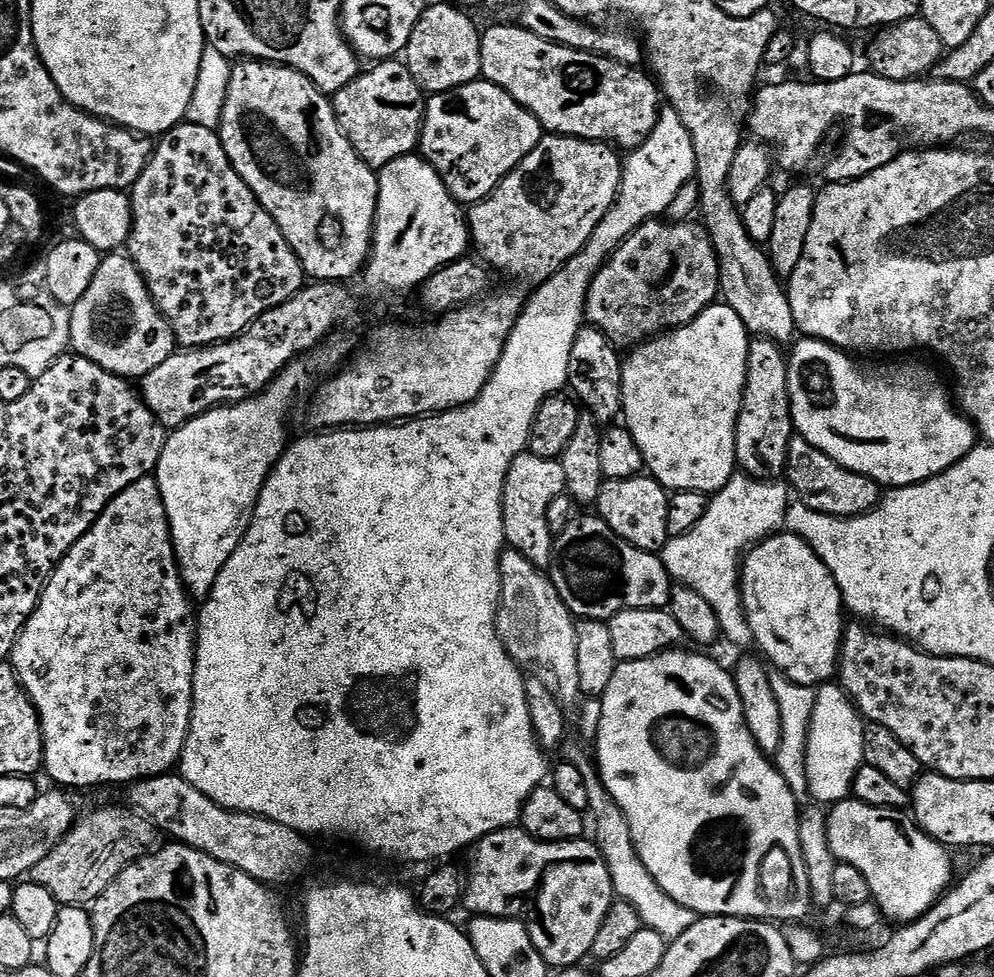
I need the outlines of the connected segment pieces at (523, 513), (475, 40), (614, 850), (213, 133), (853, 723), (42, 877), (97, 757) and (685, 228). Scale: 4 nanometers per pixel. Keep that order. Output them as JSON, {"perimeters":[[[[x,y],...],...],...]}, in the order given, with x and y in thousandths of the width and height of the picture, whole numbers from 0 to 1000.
{"perimeters":[[[[526,463],[513,477],[507,494],[507,552],[514,564],[525,567],[538,581],[550,582],[555,574],[557,540],[551,537],[551,519],[569,504],[569,485],[562,471],[541,469],[536,463]]],[[[432,3],[412,35],[408,64],[412,76],[416,76],[416,84],[421,84],[429,96],[452,94],[484,81],[484,30],[479,29],[478,23],[470,16],[472,13],[464,8],[458,8],[455,4]]],[[[590,793],[590,809],[594,813],[595,838],[597,835],[601,845],[604,846],[604,857],[599,857],[598,863],[602,866],[602,870],[614,890],[617,914],[623,920],[634,923],[634,927],[638,927],[638,931],[642,931],[642,940],[647,949],[662,952],[662,956],[666,956],[666,960],[670,963],[681,962],[683,958],[690,956],[690,952],[694,952],[694,948],[700,946],[702,941],[700,934],[690,927],[678,923],[678,919],[674,919],[674,915],[670,915],[670,911],[666,911],[666,907],[662,907],[662,903],[656,898],[654,890],[650,890],[646,878],[642,878],[642,870],[638,866],[638,858],[634,854],[634,841],[630,841],[626,829],[616,820],[616,814],[608,808],[603,793]]],[[[182,125],[160,140],[156,144],[153,161],[149,163],[147,174],[143,174],[139,186],[131,193],[131,204],[133,207],[133,237],[129,242],[127,261],[130,266],[135,268],[135,272],[149,291],[153,307],[163,322],[169,327],[169,333],[173,335],[177,351],[182,357],[206,356],[212,352],[221,352],[225,348],[233,348],[237,344],[242,344],[265,319],[276,313],[284,313],[284,309],[296,305],[302,300],[302,296],[307,294],[308,284],[300,260],[296,260],[292,248],[286,246],[280,227],[276,227],[276,223],[272,223],[272,219],[260,207],[260,203],[254,198],[252,190],[247,190],[247,186],[239,178],[239,174],[235,174],[231,162],[227,162],[227,154],[223,149],[218,132]]],[[[844,699],[826,700],[820,705],[818,734],[815,735],[813,758],[811,759],[811,795],[814,797],[813,814],[822,824],[836,825],[857,815],[859,792],[869,781],[869,746],[867,736],[861,722],[854,716]]],[[[97,827],[86,835],[84,832],[58,866],[54,866],[54,870],[32,888],[31,904],[46,907],[62,927],[89,927],[96,923],[116,903],[119,895],[123,895],[123,890],[158,863],[153,840],[125,827]]],[[[144,487],[139,493],[135,493],[130,499],[123,502],[123,506],[115,509],[105,520],[105,525],[93,535],[93,541],[62,570],[51,590],[48,591],[48,597],[44,600],[44,607],[40,609],[40,614],[36,617],[36,623],[33,624],[31,633],[24,638],[24,644],[17,651],[16,657],[12,661],[10,679],[16,685],[16,692],[20,695],[20,701],[24,704],[24,709],[31,714],[32,721],[36,725],[36,730],[40,732],[40,746],[44,756],[44,780],[42,786],[45,791],[48,789],[49,796],[56,801],[53,803],[59,805],[64,809],[72,809],[68,807],[93,807],[96,802],[125,802],[124,805],[129,805],[139,798],[148,798],[151,794],[163,794],[172,791],[180,783],[181,773],[187,764],[191,735],[193,734],[193,703],[195,702],[195,682],[197,681],[197,636],[199,634],[195,622],[193,626],[193,621],[195,621],[195,618],[189,609],[189,604],[185,601],[185,597],[181,595],[181,580],[177,577],[177,568],[173,562],[173,545],[169,540],[169,527],[165,521],[161,503],[153,487]]],[[[668,223],[651,225],[646,231],[642,231],[642,235],[638,235],[638,240],[634,240],[634,244],[630,244],[630,248],[626,248],[622,252],[622,256],[613,266],[608,269],[602,276],[602,280],[594,289],[594,297],[590,305],[590,313],[588,314],[588,322],[591,331],[597,336],[606,338],[606,342],[610,342],[610,346],[622,358],[635,358],[644,355],[646,352],[652,351],[653,348],[665,343],[665,341],[675,340],[678,336],[685,336],[693,332],[698,325],[702,325],[702,321],[706,321],[706,317],[710,317],[715,311],[721,310],[724,303],[724,273],[722,272],[722,264],[720,257],[715,248],[712,247],[712,240],[707,232],[696,230],[696,227],[673,227]]]]}

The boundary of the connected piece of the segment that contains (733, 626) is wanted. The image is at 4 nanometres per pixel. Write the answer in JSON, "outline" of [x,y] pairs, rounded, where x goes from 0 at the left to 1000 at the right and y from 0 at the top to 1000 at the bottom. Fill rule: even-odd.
{"outline":[[[747,485],[736,487],[726,503],[713,511],[710,526],[706,526],[702,538],[690,547],[675,550],[666,566],[668,578],[677,595],[698,604],[698,608],[706,608],[722,633],[725,652],[744,663],[758,658],[744,605],[746,574],[755,559],[766,557],[789,540],[794,507],[792,494],[760,491]]]}

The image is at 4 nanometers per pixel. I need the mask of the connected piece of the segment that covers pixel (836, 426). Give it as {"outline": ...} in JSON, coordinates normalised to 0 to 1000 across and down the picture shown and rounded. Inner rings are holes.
{"outline":[[[816,346],[802,347],[795,356],[793,398],[795,399],[795,411],[797,412],[797,437],[815,456],[819,456],[835,469],[839,469],[839,473],[843,473],[843,477],[847,477],[859,485],[867,485],[890,501],[896,502],[910,499],[916,495],[926,495],[930,491],[940,489],[944,485],[956,481],[956,477],[968,473],[968,469],[972,469],[972,465],[976,465],[979,459],[983,458],[984,443],[981,436],[959,410],[959,415],[954,410],[954,401],[950,398],[949,391],[942,386],[940,378],[933,377],[930,373],[905,373],[902,377],[895,378],[894,381],[864,381],[857,368],[860,367],[854,361],[846,360],[838,352]]]}

